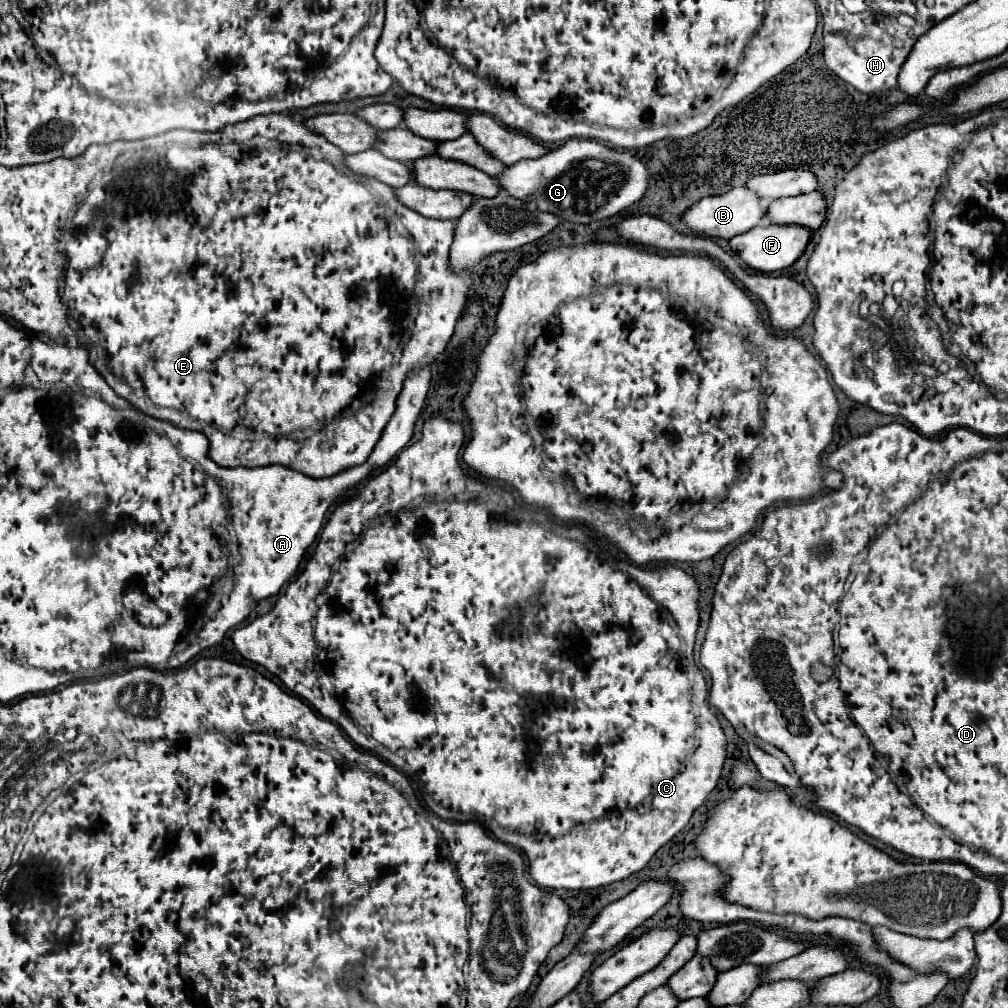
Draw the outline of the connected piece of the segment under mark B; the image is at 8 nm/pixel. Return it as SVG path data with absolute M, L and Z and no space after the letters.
M736 187L728 193L722 195L712 195L712 197L704 197L698 203L694 203L694 207L688 207L688 211L682 213L682 223L696 235L704 235L704 237L718 237L718 239L732 239L734 235L746 233L752 227L756 227L758 223L762 223L762 217L766 213L766 207L770 205L768 199L760 199L756 193L744 189L744 187Z

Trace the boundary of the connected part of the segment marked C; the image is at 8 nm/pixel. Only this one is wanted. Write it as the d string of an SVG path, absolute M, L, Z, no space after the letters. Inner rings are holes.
M438 415L426 419L420 441L400 451L390 467L386 467L380 475L370 477L354 497L346 499L332 511L328 523L322 529L318 547L304 571L296 575L296 579L286 587L284 595L266 615L256 617L244 627L238 627L232 633L232 641L244 659L266 667L284 683L288 691L294 691L296 697L308 701L322 717L338 723L338 727L342 727L342 731L348 733L356 745L366 751L376 751L376 755L396 765L412 781L420 783L426 805L438 817L448 821L476 821L496 835L498 841L522 851L532 867L530 877L540 887L594 889L622 881L634 871L644 869L654 853L688 825L694 809L700 807L708 793L716 787L726 759L726 735L718 717L708 707L704 675L692 657L700 623L700 587L692 575L676 565L628 569L624 559L614 555L608 545L604 545L602 539L596 539L588 529L584 533L582 525L576 525L574 539L570 527L568 535L560 535L556 523L550 515L546 515L546 511L532 507L530 513L530 505L516 497L514 491L466 475L458 461L462 443L462 423ZM464 491L468 497L476 499L456 499L462 497Z

